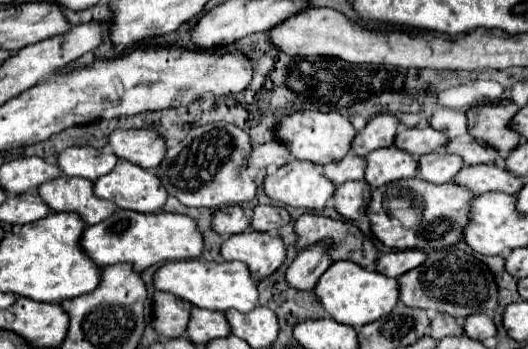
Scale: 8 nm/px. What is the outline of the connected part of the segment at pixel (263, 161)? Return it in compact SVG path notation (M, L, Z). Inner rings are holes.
M272 139L260 147L254 149L254 153L250 155L250 167L282 167L286 165L290 159L290 149L280 141L280 139Z

